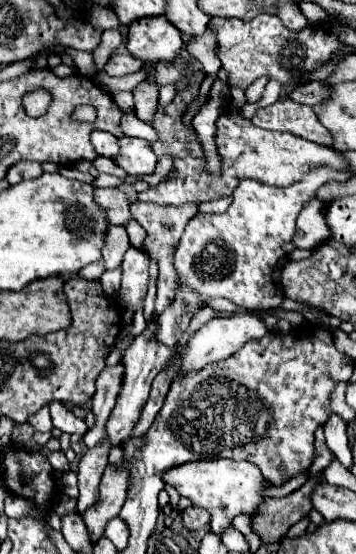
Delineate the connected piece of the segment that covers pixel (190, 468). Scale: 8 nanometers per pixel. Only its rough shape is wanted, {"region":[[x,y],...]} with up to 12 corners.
{"region":[[247,460],[187,462],[163,474],[221,536],[255,518],[271,482]]}

